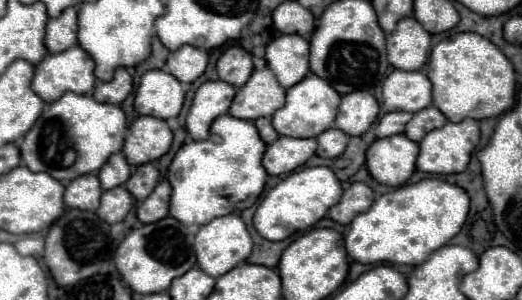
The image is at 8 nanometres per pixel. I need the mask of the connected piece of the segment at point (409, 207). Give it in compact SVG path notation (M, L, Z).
M439 178L406 183L383 194L367 212L355 216L345 234L345 248L347 254L361 264L389 262L417 266L461 230L467 214L469 196L457 184L449 184Z

